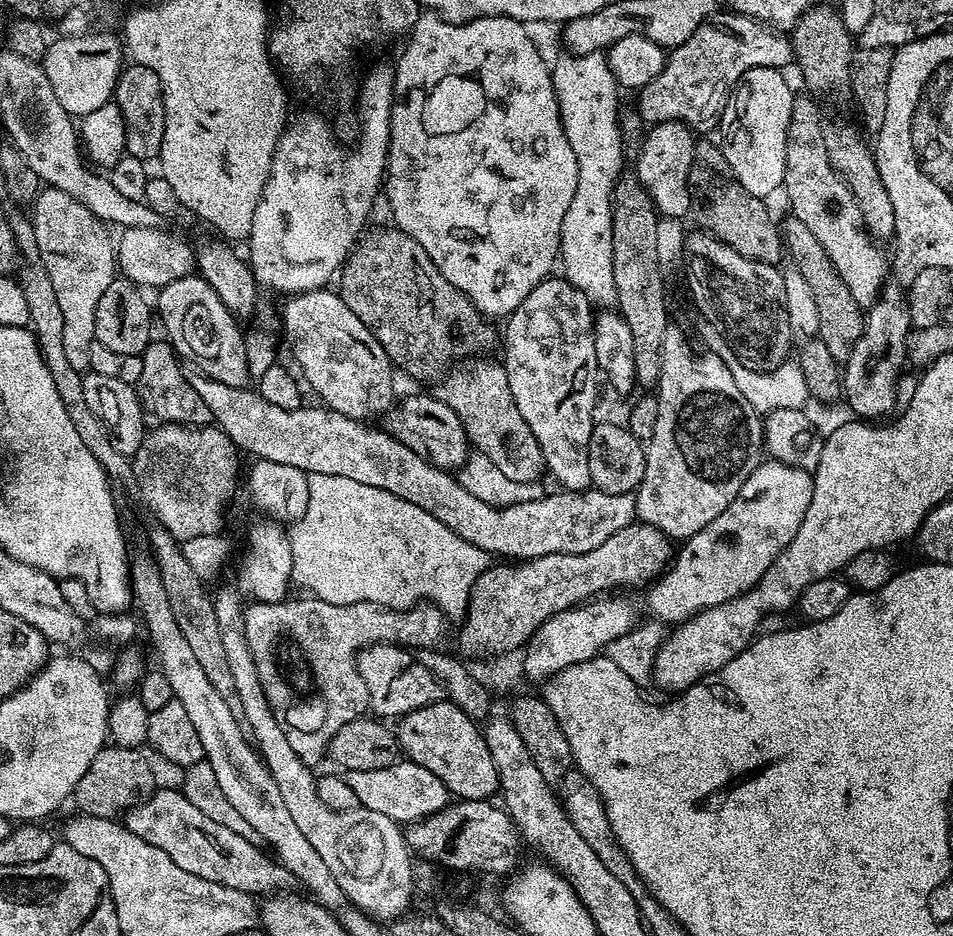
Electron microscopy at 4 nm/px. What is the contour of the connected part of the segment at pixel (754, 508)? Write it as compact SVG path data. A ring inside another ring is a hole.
M771 458L765 459L742 482L742 490L702 530L687 537L679 545L674 559L667 565L667 568L654 580L652 580L648 592L648 608L660 620L665 620L668 626L681 624L683 620L689 620L694 614L698 614L707 608L733 600L741 596L743 592L754 587L770 570L770 566L790 546L790 538L798 534L798 526L802 526L802 518L806 518L806 506L810 506L812 497L812 472L806 469L795 468L793 465L786 465Z

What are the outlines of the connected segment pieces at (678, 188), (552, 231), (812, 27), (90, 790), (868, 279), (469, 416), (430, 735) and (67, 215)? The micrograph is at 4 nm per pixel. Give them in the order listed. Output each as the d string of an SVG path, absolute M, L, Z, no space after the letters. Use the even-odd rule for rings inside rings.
M662 122L653 124L643 133L644 141L640 144L640 154L636 158L634 175L650 194L657 213L664 216L684 216L693 211L694 201L690 194L688 179L694 162L694 150L698 143L693 129L687 124L678 122ZM648 131L648 133L646 133Z
M436 14L420 15L415 17L407 33L408 45L405 46L400 61L395 61L394 64L396 86L392 102L392 129L386 169L388 208L396 219L393 220L395 227L404 235L414 238L414 242L418 242L418 246L422 246L422 250L430 254L434 266L442 270L446 282L465 292L470 302L474 302L474 306L485 318L507 318L523 302L526 294L530 294L530 290L538 286L538 282L553 275L552 267L557 267L562 218L566 210L570 210L574 190L578 190L578 158L574 158L574 150L570 150L570 142L562 126L549 61L544 61L543 54L536 49L536 44L528 33L531 31L525 25L505 16L477 16L469 19L463 26L457 26Z
M812 3L804 11L802 18L798 18L798 22L791 28L790 39L794 64L795 67L800 67L800 76L808 83L807 91L817 97L833 96L836 100L847 101L852 87L850 74L854 55L854 36L846 30L839 7L835 3Z
M103 747L95 755L90 768L79 779L72 792L70 800L72 804L76 803L75 811L85 816L116 818L125 810L133 807L138 797L153 787L152 776L148 773L147 766L144 765L144 754L143 751L135 748ZM139 792L144 793L139 794Z
M797 95L793 99L790 110L790 126L786 130L786 174L782 192L783 195L788 195L788 204L792 207L789 208L791 215L800 219L814 233L814 238L818 238L818 242L822 242L822 250L826 250L830 262L834 262L834 270L838 270L842 282L846 282L846 290L850 290L850 294L854 294L854 302L858 302L861 306L871 306L876 303L880 290L890 275L888 260L884 257L883 250L880 249L883 247L874 242L868 229L865 228L862 210L858 206L850 186L844 177L838 175L834 166L830 166L830 158L826 154L826 142L824 141L826 124L825 121L820 121L820 108L815 104L817 101L811 95L803 95Z
M492 358L469 359L463 365L464 372L457 374L456 384L437 383L434 394L446 402L454 414L458 414L471 447L479 455L490 458L490 462L494 462L494 466L498 466L505 478L515 485L528 484L540 475L545 475L542 450L538 446L538 438L534 438L522 414L518 414L518 406L514 402L514 394L510 394L510 382L506 378L503 363L499 359L488 359Z
M447 698L436 700L433 704L405 713L397 724L400 725L395 725L394 731L399 751L418 766L426 766L430 774L438 774L438 778L442 778L453 797L462 800L486 800L497 795L498 781L494 770L494 758L490 758L490 750L486 750L481 725L459 706Z
M45 187L34 201L36 213L31 213L37 232L45 270L53 283L63 319L63 345L70 366L84 370L90 362L90 346L96 340L94 334L94 310L98 310L98 298L102 298L106 286L117 279L118 267L113 237L108 237L109 225L99 220L78 198L57 188Z

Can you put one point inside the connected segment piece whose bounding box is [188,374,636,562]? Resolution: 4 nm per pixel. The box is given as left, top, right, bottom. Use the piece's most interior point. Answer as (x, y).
(319, 440)

